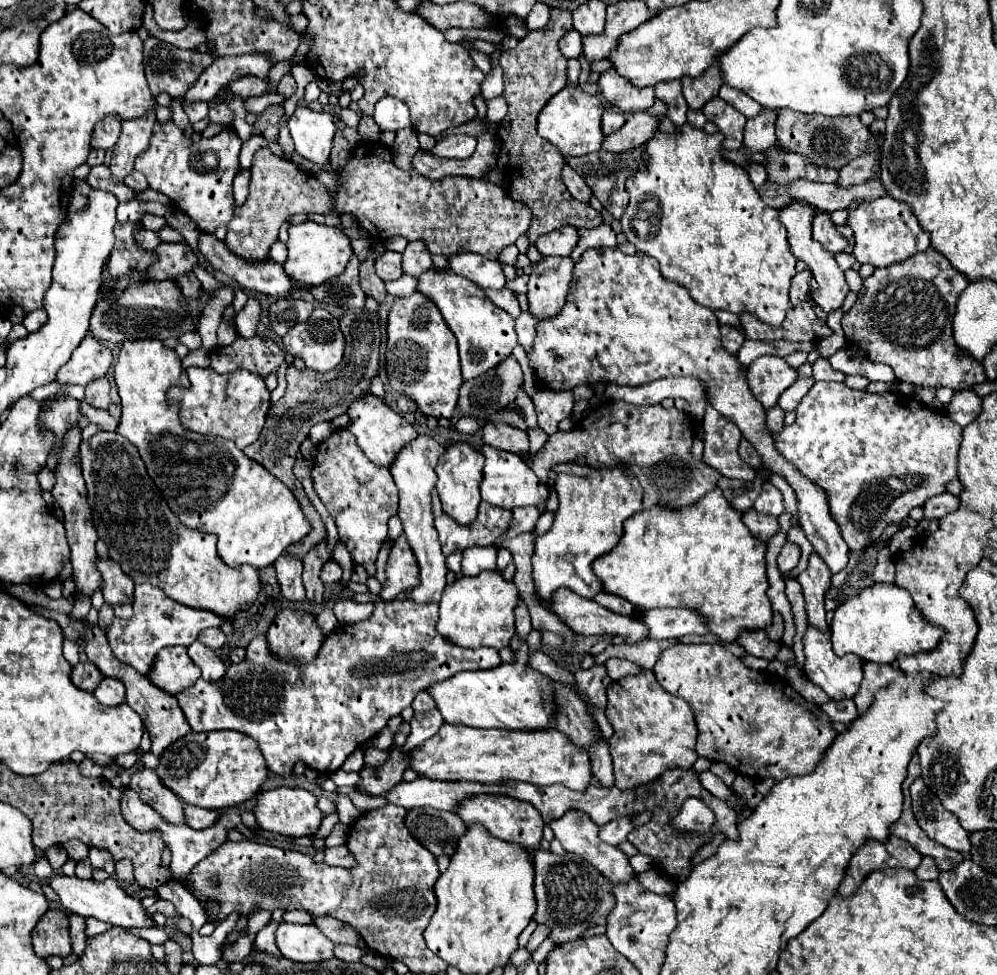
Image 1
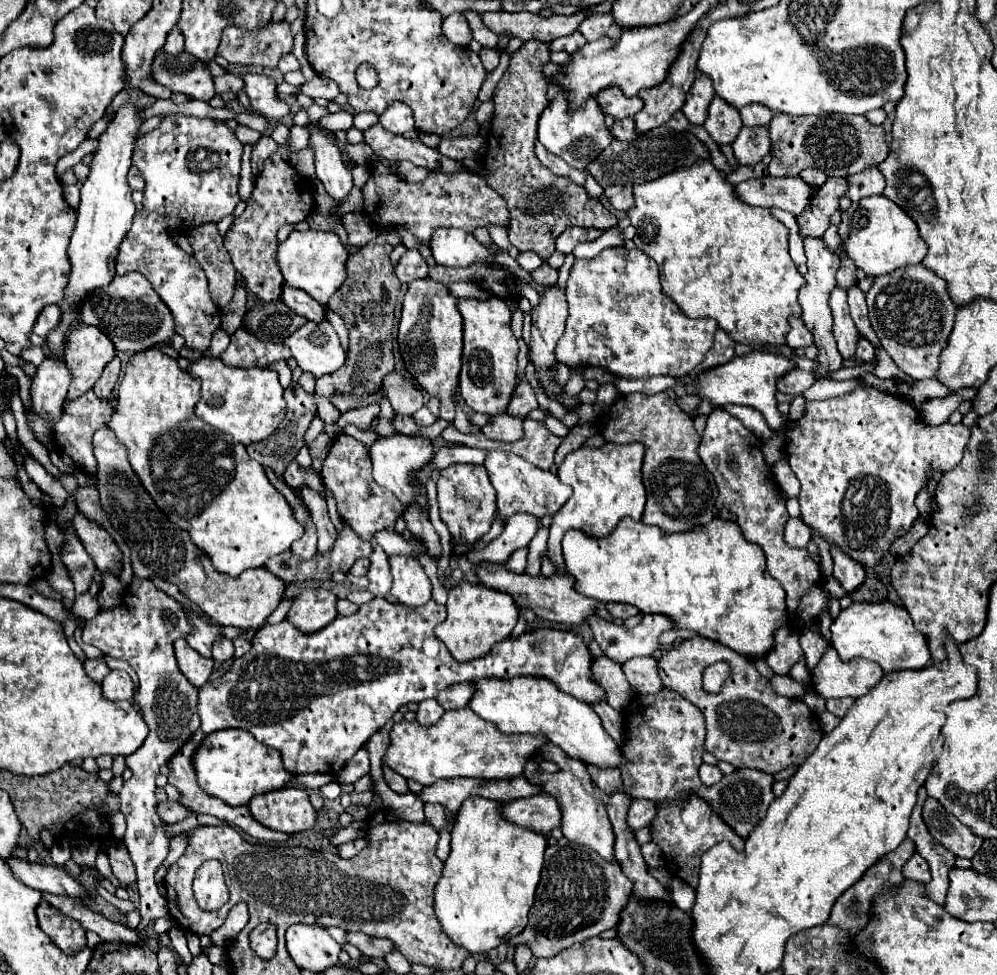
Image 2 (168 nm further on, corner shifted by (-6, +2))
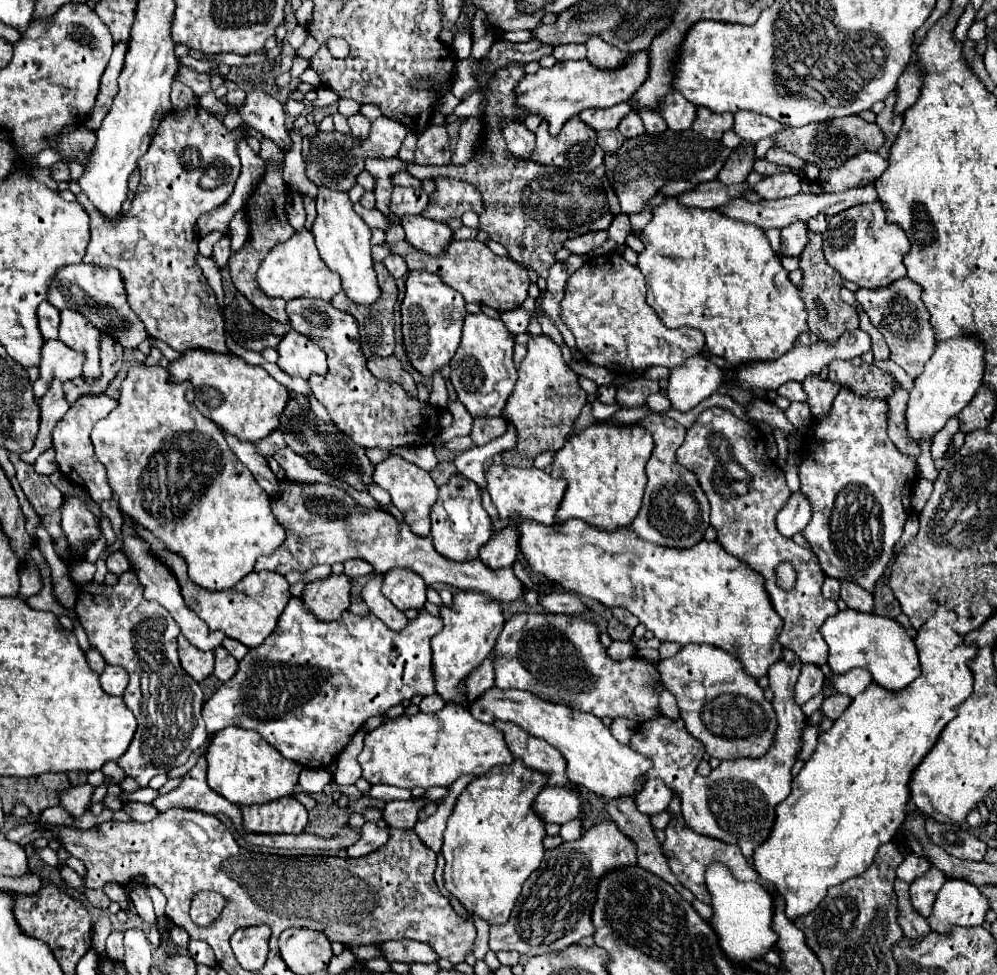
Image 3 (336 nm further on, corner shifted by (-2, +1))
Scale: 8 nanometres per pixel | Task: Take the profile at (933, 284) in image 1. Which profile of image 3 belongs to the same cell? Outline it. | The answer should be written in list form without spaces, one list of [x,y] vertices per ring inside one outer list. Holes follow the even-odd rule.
[[[901,278],[899,282],[893,282],[891,286],[885,286],[881,290],[857,290],[855,292],[857,302],[863,306],[863,310],[869,314],[871,324],[883,334],[889,350],[891,360],[899,364],[911,378],[917,378],[923,372],[925,362],[931,358],[935,350],[935,332],[929,324],[929,312],[921,302],[921,290],[915,282],[909,278]]]

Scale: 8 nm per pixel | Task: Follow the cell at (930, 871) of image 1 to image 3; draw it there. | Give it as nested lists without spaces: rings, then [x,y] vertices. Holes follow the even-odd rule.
[[[907,854],[903,858],[903,862],[897,866],[897,878],[901,878],[903,882],[911,884],[913,880],[917,880],[919,876],[923,876],[927,870],[931,868],[931,864],[923,858],[923,856],[917,856],[917,854]]]

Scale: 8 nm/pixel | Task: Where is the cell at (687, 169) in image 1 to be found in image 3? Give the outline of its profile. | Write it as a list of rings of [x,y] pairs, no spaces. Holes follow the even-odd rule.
[[[667,198],[661,206],[653,208],[653,220],[645,226],[645,230],[641,232],[641,242],[645,244],[645,252],[639,254],[639,270],[645,276],[647,282],[647,304],[657,312],[657,316],[665,322],[667,328],[681,328],[681,326],[691,326],[703,332],[705,336],[705,348],[707,352],[723,358],[729,366],[739,368],[741,364],[749,364],[749,362],[769,362],[769,360],[777,360],[779,356],[783,356],[787,350],[791,350],[797,342],[797,338],[801,334],[807,334],[807,310],[803,300],[799,298],[799,288],[795,284],[789,282],[787,278],[787,270],[781,266],[781,260],[777,258],[777,254],[771,250],[769,240],[763,234],[763,228],[755,226],[755,224],[745,224],[745,222],[735,222],[731,218],[721,216],[715,210],[699,210],[699,208],[687,208],[687,206],[679,206],[679,202],[675,198]]]

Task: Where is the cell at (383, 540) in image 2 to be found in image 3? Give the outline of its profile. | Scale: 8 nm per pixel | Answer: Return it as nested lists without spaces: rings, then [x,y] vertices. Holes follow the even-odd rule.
[[[279,480],[279,498],[271,498],[271,510],[275,514],[275,518],[279,518],[279,524],[283,524],[285,532],[287,532],[287,540],[275,550],[275,554],[271,554],[269,558],[259,558],[255,564],[255,572],[261,570],[269,570],[269,572],[277,572],[277,574],[287,574],[291,570],[295,572],[307,572],[309,568],[317,566],[317,564],[335,564],[335,562],[345,562],[351,558],[361,558],[365,562],[369,562],[375,572],[385,574],[393,568],[407,568],[413,570],[415,574],[419,574],[427,585],[427,601],[441,607],[442,600],[438,592],[431,588],[431,584],[449,584],[455,586],[459,590],[477,590],[477,592],[487,592],[489,596],[503,600],[503,602],[511,602],[515,598],[519,598],[523,594],[523,584],[515,578],[511,568],[503,568],[503,570],[491,570],[487,568],[481,560],[471,560],[471,562],[451,562],[447,558],[443,558],[441,554],[437,554],[437,550],[433,548],[431,538],[419,538],[413,536],[413,532],[409,530],[409,526],[405,522],[395,520],[395,516],[391,516],[385,510],[367,510],[363,506],[359,506],[351,494],[347,494],[343,488],[331,486],[331,484],[295,484],[289,480]]]

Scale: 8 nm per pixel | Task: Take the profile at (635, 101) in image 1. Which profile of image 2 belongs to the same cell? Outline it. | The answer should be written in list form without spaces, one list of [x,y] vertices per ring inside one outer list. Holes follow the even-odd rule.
[[[607,87],[601,89],[597,95],[597,101],[603,109],[605,115],[611,115],[615,119],[625,119],[625,117],[633,117],[635,113],[639,113],[639,109],[643,109],[643,99],[641,97],[623,97],[621,89],[615,87]]]

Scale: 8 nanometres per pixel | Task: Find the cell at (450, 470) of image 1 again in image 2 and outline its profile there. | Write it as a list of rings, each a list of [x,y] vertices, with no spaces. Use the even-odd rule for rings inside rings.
[[[449,465],[441,471],[441,477],[437,481],[437,499],[441,509],[441,519],[447,523],[453,541],[455,541],[455,555],[467,553],[469,545],[481,539],[497,513],[495,507],[495,489],[487,477],[487,471],[483,465]]]

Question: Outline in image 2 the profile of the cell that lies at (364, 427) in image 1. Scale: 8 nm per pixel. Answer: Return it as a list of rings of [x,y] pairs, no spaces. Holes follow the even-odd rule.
[[[395,433],[391,437],[379,437],[369,449],[371,449],[371,461],[373,461],[373,477],[379,485],[393,491],[395,497],[405,507],[411,505],[411,503],[427,505],[425,489],[417,489],[411,481],[411,475],[413,475],[415,469],[423,467],[423,463],[427,463],[431,459],[431,455],[433,455],[433,441],[431,439],[409,437],[409,435],[403,435],[403,433]]]

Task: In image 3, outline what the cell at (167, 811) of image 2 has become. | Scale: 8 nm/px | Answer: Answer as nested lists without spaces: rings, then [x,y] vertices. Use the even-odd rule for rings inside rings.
[[[131,802],[127,806],[121,806],[121,810],[131,818],[131,820],[137,820],[137,822],[149,822],[153,818],[157,818],[157,810],[151,806],[151,804],[139,804],[139,802]]]

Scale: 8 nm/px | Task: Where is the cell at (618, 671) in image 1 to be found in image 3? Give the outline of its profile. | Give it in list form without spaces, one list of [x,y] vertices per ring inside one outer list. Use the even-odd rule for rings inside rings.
[[[659,690],[659,704],[661,704],[661,712],[671,718],[671,720],[677,720],[679,718],[679,708],[677,708],[677,702],[675,702],[675,696],[667,690]]]

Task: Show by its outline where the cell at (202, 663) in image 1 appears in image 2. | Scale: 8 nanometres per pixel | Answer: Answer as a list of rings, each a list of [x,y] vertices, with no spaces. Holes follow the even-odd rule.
[[[191,613],[191,621],[193,621],[193,625],[195,625],[195,629],[193,629],[193,633],[187,637],[187,643],[197,651],[197,653],[201,653],[203,657],[207,657],[207,659],[211,659],[211,645],[213,645],[213,641],[219,637],[219,635],[225,635],[227,639],[235,639],[235,637],[245,637],[245,639],[251,639],[255,633],[257,633],[257,629],[253,629],[251,633],[239,633],[239,629],[231,629],[231,627],[213,627],[213,625],[209,625],[209,623],[205,623],[199,615],[195,615],[195,613]]]

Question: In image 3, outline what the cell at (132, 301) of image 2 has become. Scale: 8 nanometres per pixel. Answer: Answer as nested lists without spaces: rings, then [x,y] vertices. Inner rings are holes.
[[[85,262],[63,266],[61,270],[57,270],[55,278],[51,280],[47,302],[51,302],[57,310],[71,308],[81,312],[101,332],[111,334],[127,350],[135,350],[147,338],[147,332],[143,330],[143,322],[135,316],[135,312],[127,304],[123,280],[119,276],[119,270],[115,268],[101,268],[101,266],[85,264]]]

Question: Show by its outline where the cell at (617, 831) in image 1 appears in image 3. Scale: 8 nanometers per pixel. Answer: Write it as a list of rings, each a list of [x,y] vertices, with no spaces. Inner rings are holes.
[[[653,778],[645,784],[643,792],[635,798],[635,804],[639,808],[639,812],[647,814],[647,816],[653,816],[653,814],[659,814],[663,810],[667,810],[669,802],[671,802],[671,788],[665,786],[663,780],[659,778]]]

